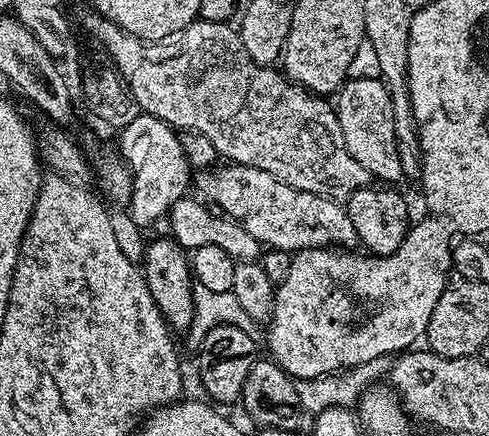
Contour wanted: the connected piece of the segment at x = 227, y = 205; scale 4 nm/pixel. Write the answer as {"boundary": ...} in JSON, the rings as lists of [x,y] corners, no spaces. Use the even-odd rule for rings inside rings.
{"boundary":[[[219,163],[196,172],[193,185],[204,193],[202,196],[220,214],[245,227],[245,231],[249,231],[249,235],[253,235],[260,246],[298,251],[327,246],[351,247],[356,244],[353,223],[349,223],[349,215],[340,202],[289,187],[289,183],[281,183],[281,179],[269,175],[269,171],[234,163]]]}

